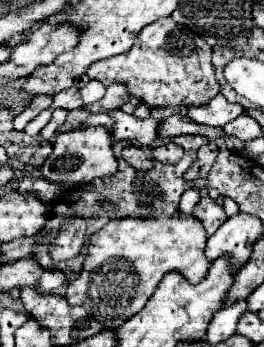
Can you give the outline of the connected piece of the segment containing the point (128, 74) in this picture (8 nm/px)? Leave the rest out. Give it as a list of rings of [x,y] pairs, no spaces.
[[[163,17],[143,27],[129,53],[93,63],[87,75],[89,79],[99,79],[105,87],[111,83],[123,83],[135,99],[147,105],[207,105],[211,97],[219,95],[219,81],[215,79],[211,53],[211,47],[199,35],[185,33],[171,17]]]

